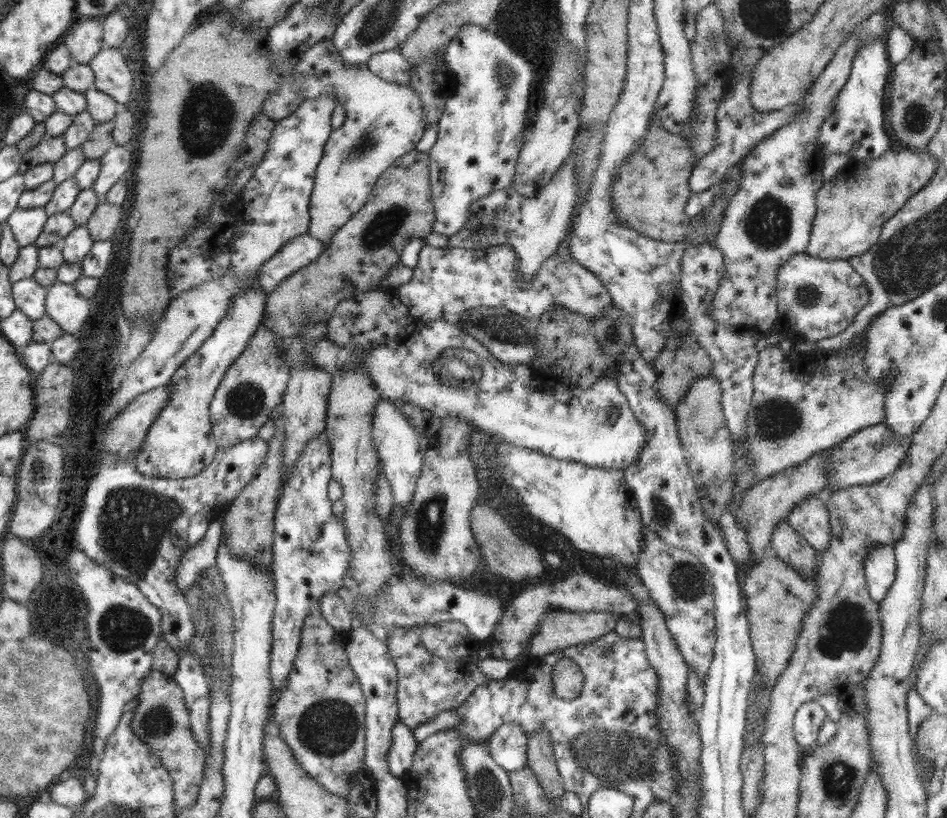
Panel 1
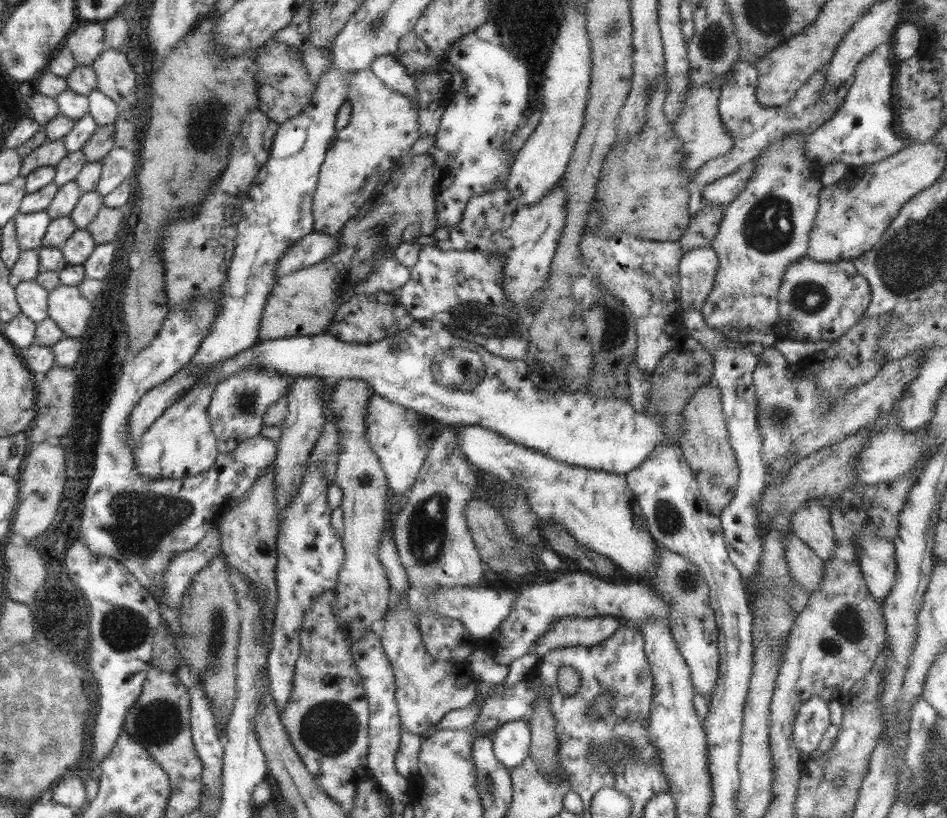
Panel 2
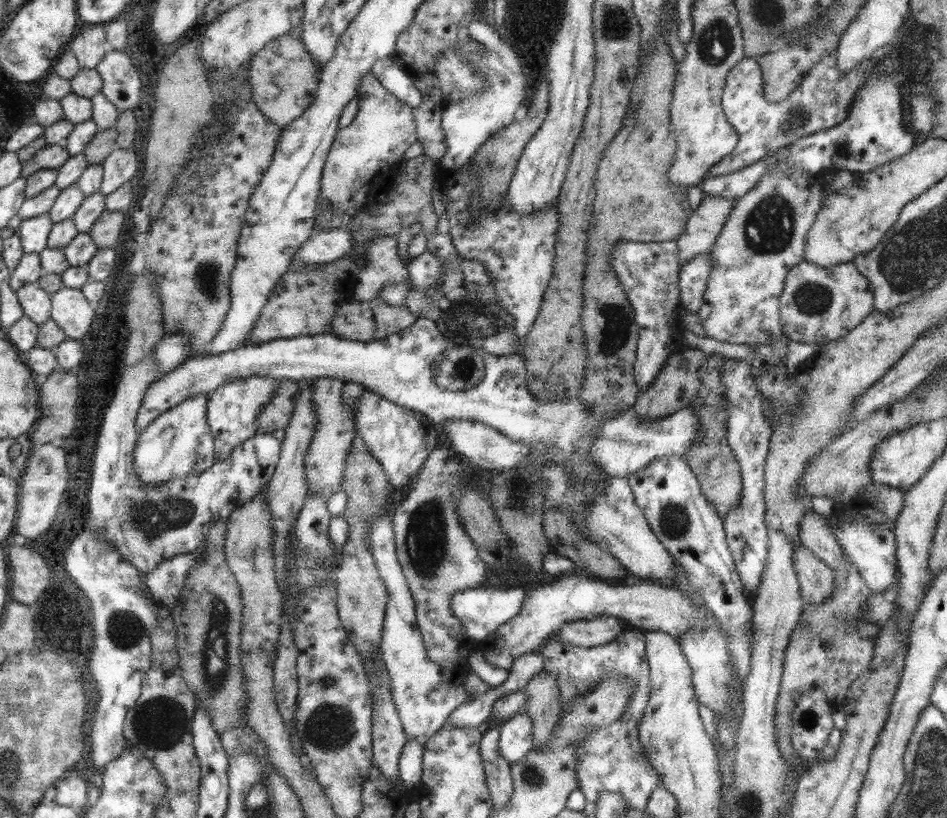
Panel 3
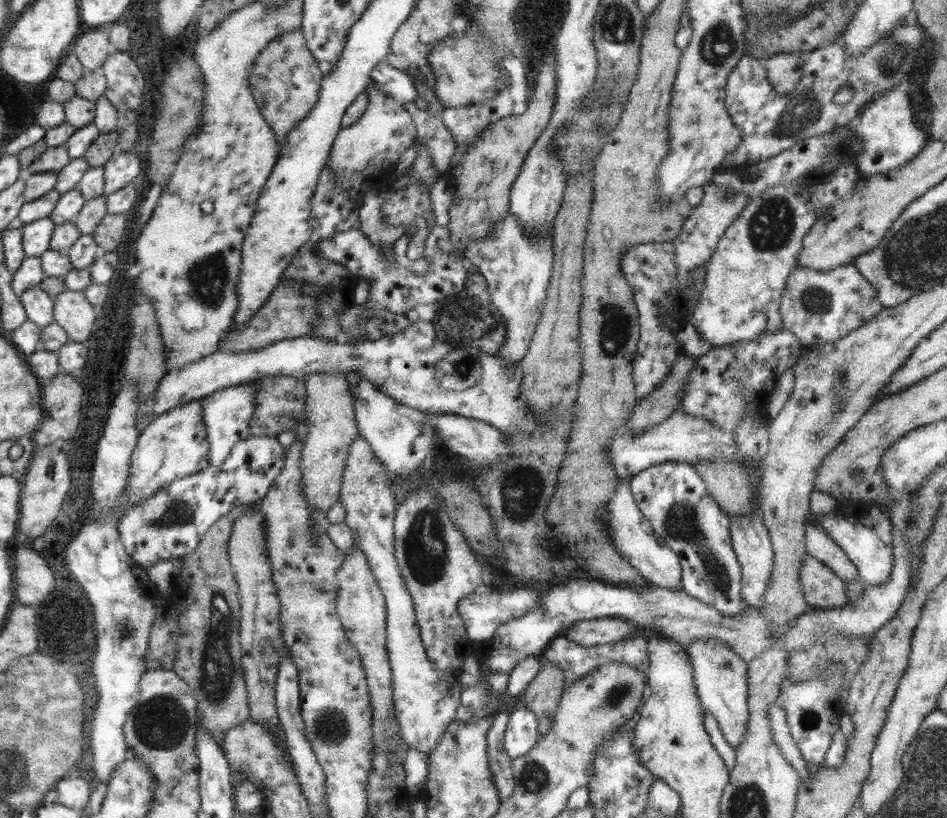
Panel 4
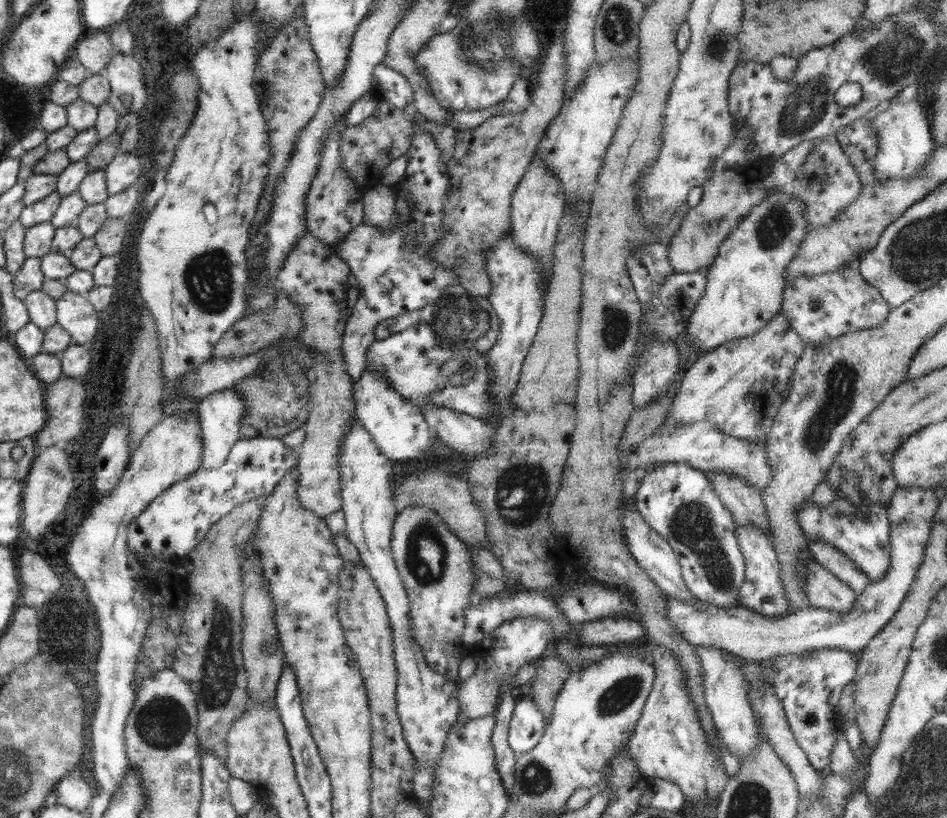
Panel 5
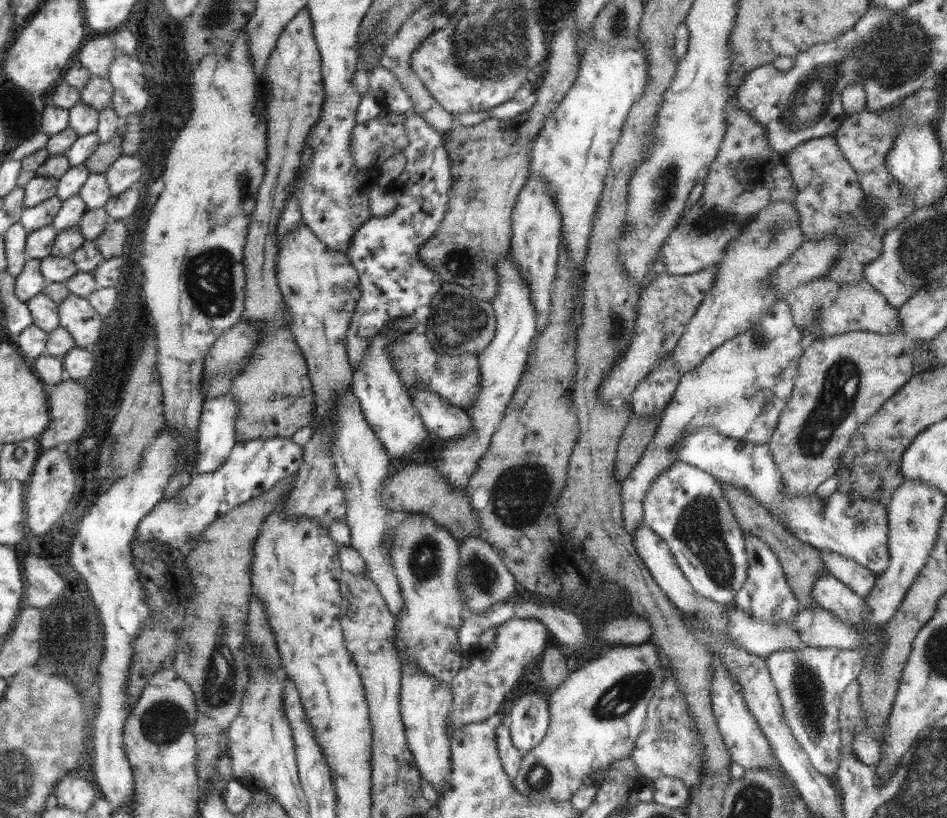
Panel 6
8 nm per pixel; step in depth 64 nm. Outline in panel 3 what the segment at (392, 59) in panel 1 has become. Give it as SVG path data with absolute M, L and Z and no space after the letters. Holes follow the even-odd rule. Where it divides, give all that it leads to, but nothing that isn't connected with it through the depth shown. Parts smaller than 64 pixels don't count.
M388 57L376 61L370 72L385 90L390 91L409 107L418 106L423 100L421 92L414 86L414 80L398 66L397 62Z

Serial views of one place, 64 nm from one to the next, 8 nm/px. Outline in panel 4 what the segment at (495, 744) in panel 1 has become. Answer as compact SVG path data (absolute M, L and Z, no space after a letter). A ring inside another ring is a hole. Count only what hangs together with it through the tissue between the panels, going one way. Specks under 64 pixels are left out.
M518 702L510 713L504 735L504 748L508 756L512 760L524 756L534 748L539 738L536 715Z

